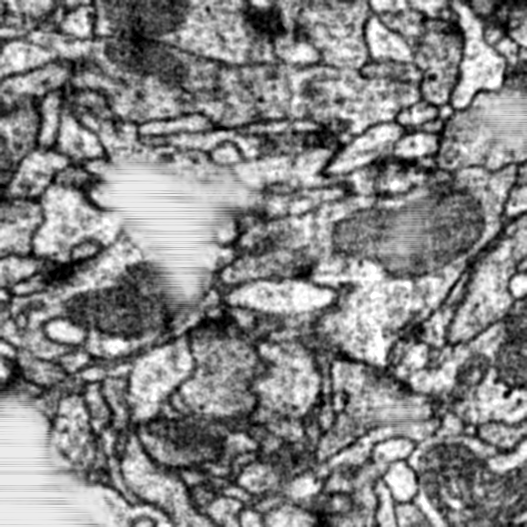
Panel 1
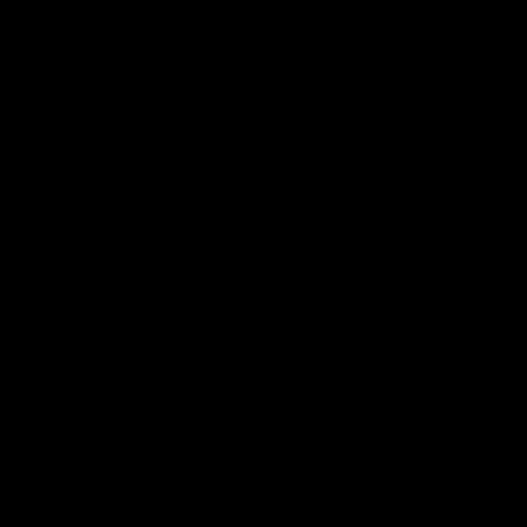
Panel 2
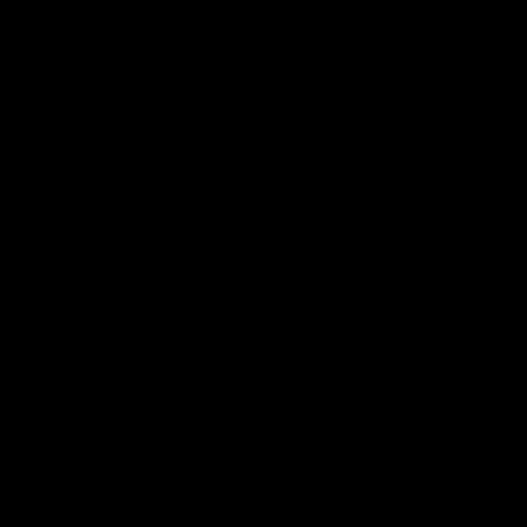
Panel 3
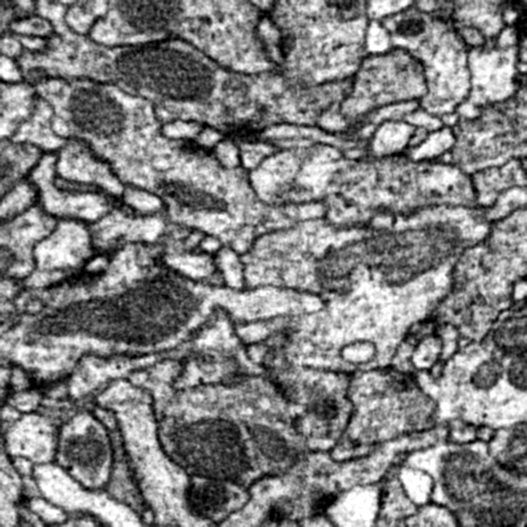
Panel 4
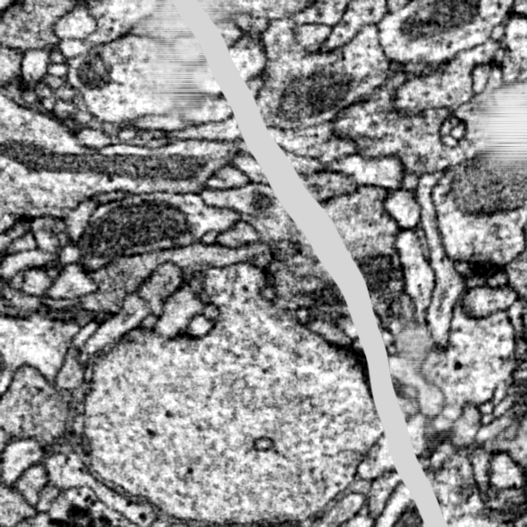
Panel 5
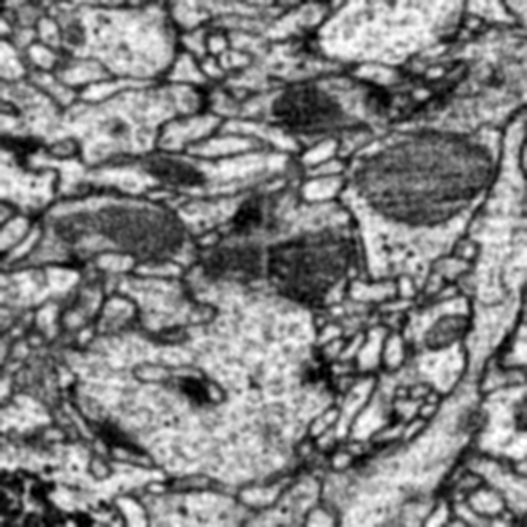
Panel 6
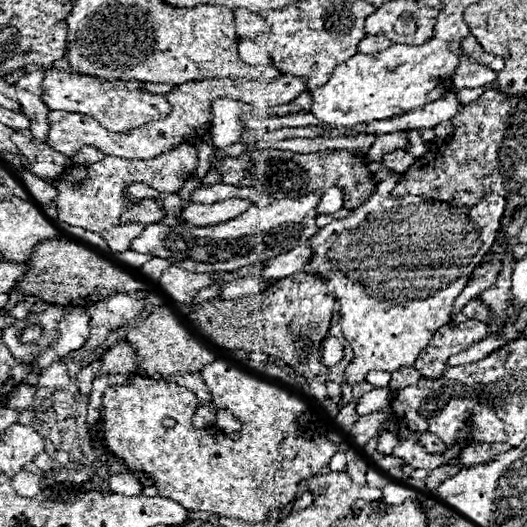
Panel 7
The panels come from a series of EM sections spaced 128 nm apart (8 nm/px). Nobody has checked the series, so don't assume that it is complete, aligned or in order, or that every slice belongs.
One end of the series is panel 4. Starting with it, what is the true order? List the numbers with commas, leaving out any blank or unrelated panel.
4, 1, 7, 6, 5

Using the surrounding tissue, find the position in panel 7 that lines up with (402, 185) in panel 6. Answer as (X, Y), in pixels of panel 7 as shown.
(396, 249)

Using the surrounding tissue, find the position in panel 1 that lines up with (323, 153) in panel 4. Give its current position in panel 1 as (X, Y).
(316, 150)

